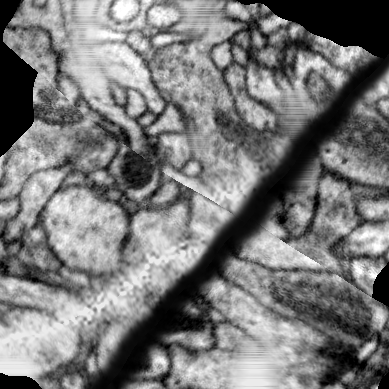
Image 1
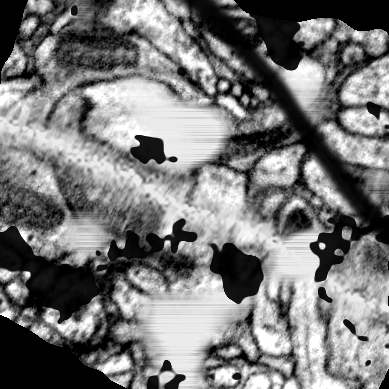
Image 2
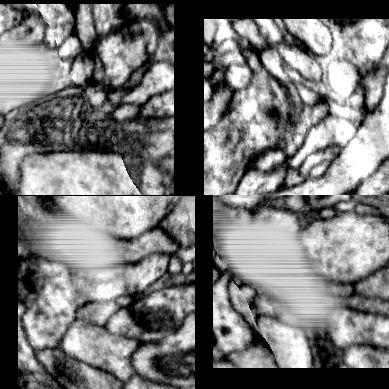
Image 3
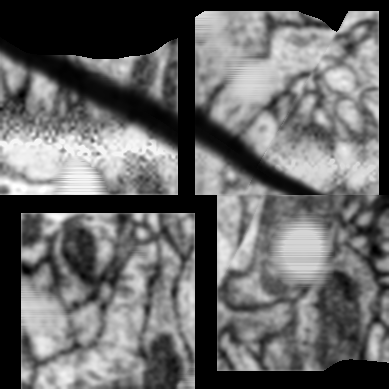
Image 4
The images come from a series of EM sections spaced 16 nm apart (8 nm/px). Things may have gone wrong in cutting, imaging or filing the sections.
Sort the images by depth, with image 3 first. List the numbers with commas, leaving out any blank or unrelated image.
3, 4, 2, 1

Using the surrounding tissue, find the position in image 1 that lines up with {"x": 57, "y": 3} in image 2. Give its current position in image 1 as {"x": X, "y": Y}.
{"x": 379, "y": 363}

